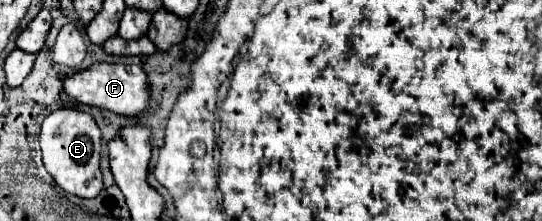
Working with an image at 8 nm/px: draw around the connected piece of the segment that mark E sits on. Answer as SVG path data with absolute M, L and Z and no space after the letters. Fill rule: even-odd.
M60 109L50 113L42 123L40 133L40 147L42 147L42 161L52 179L70 195L82 199L94 199L102 191L102 173L100 173L100 145L102 135L92 119L92 115L76 109Z

